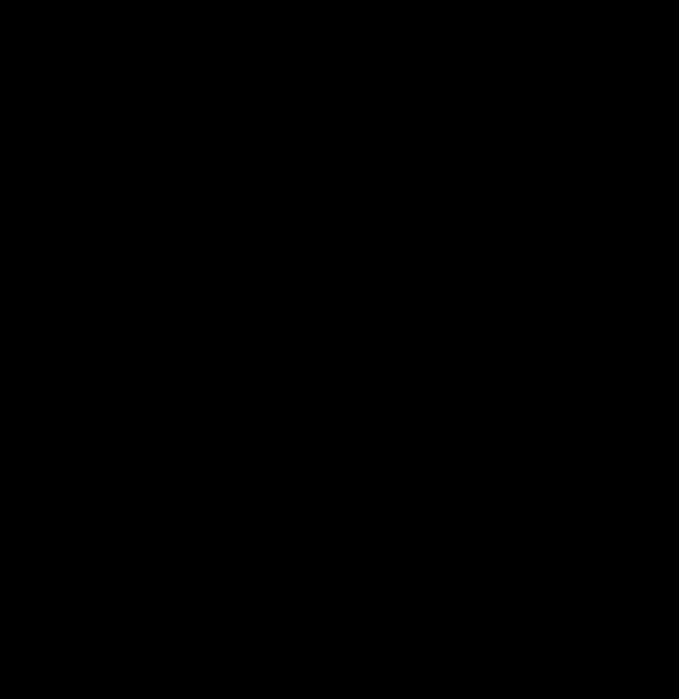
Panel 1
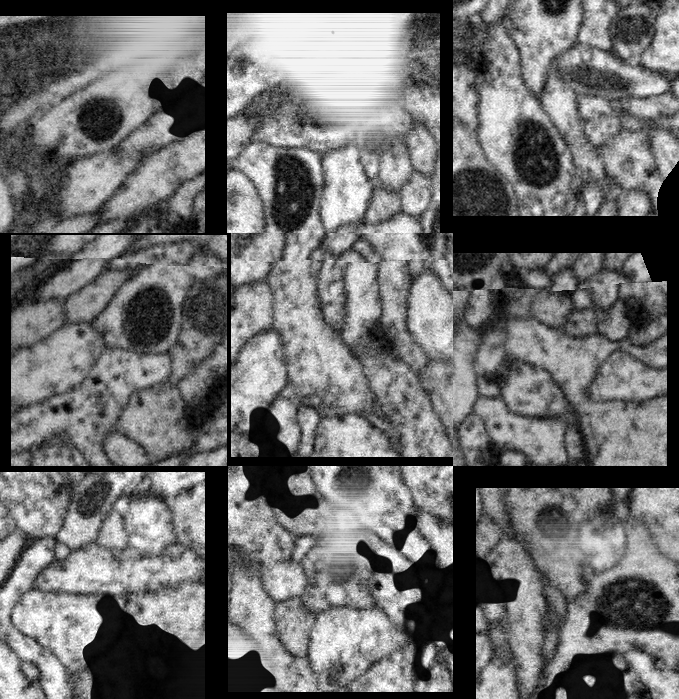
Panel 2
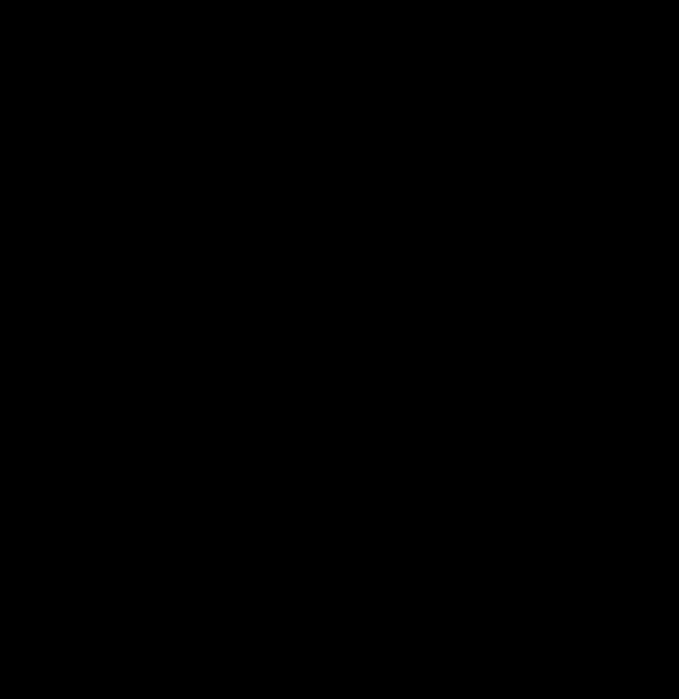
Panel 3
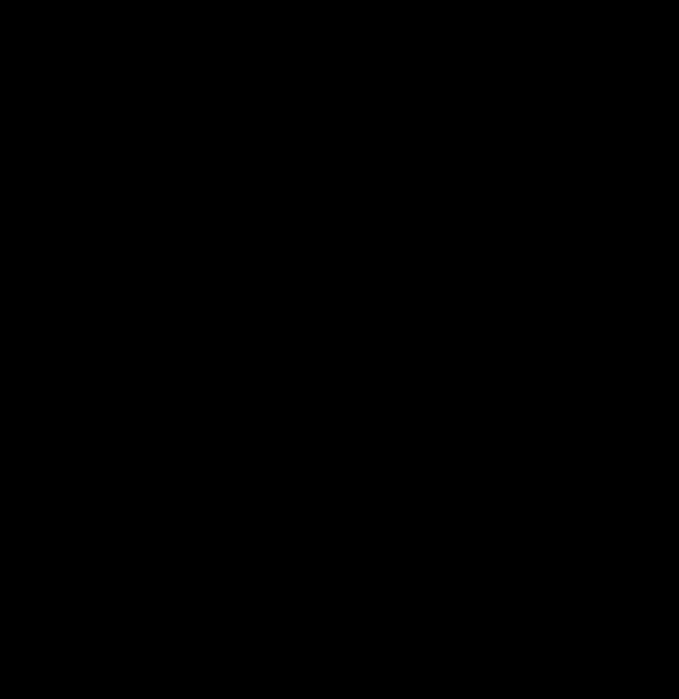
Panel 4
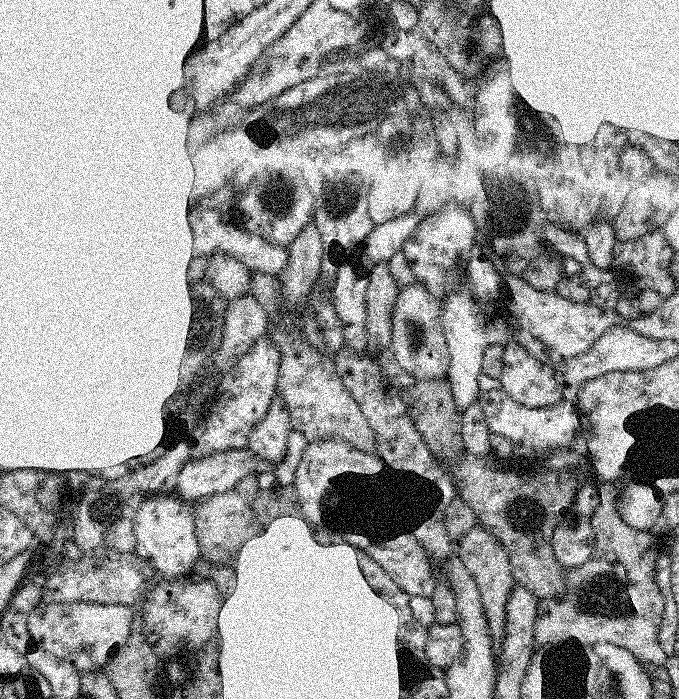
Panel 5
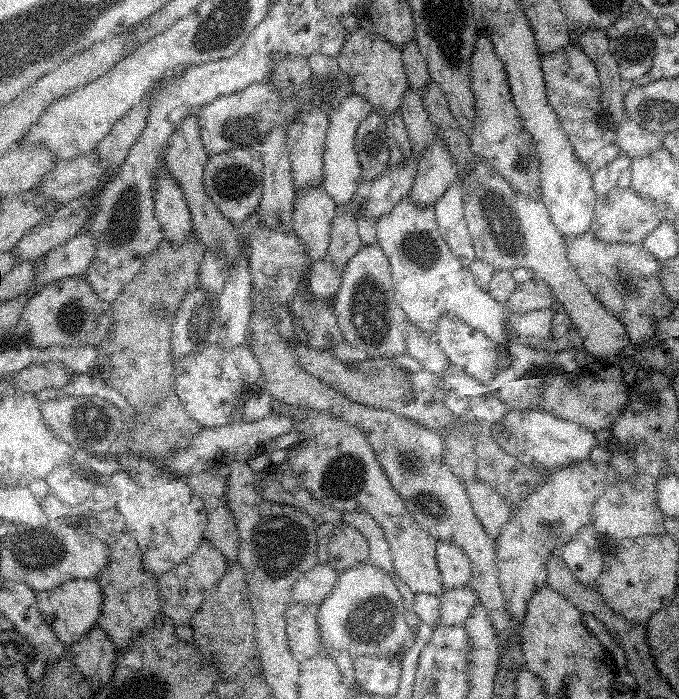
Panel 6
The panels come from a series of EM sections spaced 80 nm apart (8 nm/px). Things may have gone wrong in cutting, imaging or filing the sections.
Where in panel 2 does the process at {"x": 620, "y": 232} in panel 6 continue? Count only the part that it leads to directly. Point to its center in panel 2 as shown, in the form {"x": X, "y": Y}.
{"x": 592, "y": 261}

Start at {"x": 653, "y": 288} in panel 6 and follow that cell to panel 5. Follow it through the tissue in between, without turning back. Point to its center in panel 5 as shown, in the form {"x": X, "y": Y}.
{"x": 648, "y": 262}

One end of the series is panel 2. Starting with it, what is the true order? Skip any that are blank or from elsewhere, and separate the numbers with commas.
2, 5, 6

